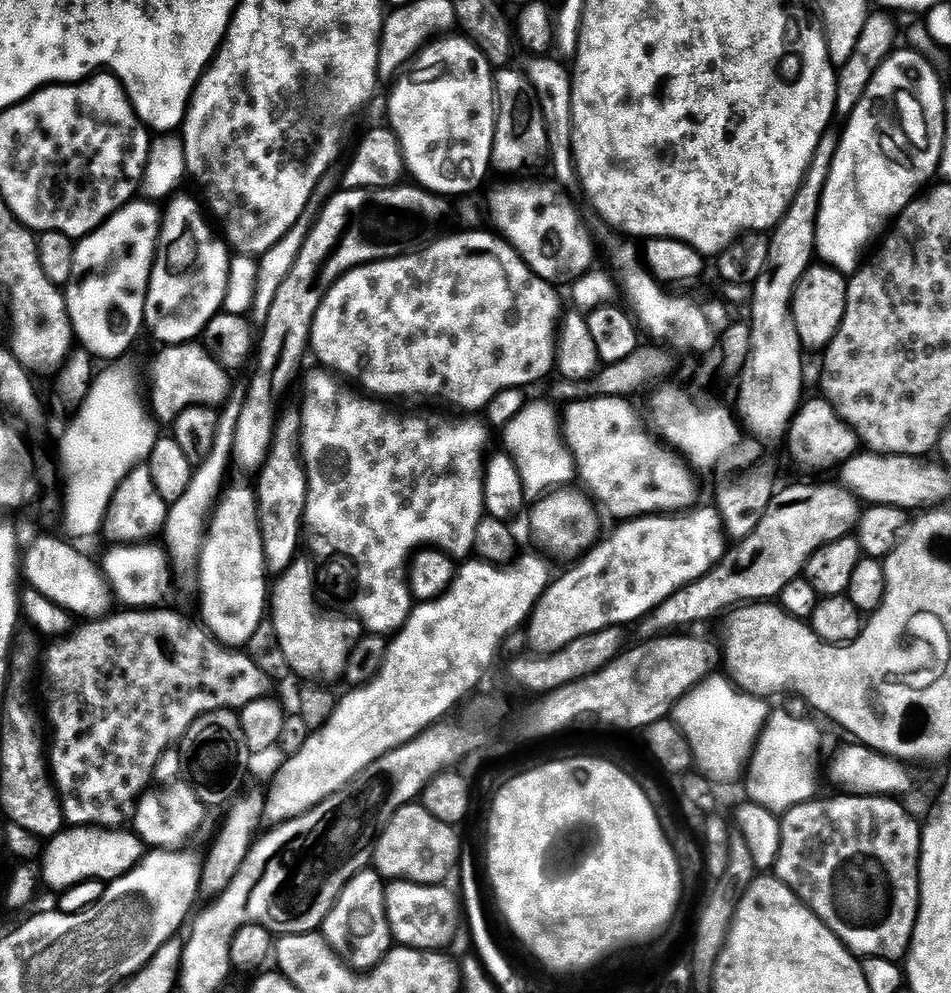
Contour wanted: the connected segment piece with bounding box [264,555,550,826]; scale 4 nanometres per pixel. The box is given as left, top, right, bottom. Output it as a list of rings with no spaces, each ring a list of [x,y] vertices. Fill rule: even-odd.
[[[521,555],[515,562],[509,562],[503,566],[499,564],[490,564],[479,558],[469,559],[469,564],[461,563],[459,565],[456,576],[452,579],[452,585],[449,586],[448,591],[443,596],[439,596],[437,600],[430,600],[427,602],[420,602],[413,607],[409,618],[404,627],[399,632],[391,637],[388,645],[388,653],[384,659],[382,670],[375,676],[368,684],[364,684],[360,688],[352,688],[349,691],[349,696],[340,696],[337,706],[332,711],[329,720],[325,722],[322,727],[311,733],[309,740],[306,742],[302,750],[298,754],[287,757],[283,762],[284,765],[280,768],[280,773],[272,782],[272,790],[268,790],[266,794],[266,805],[264,807],[264,815],[269,825],[275,826],[283,824],[285,820],[292,820],[296,816],[306,814],[314,806],[318,806],[323,800],[328,800],[330,797],[343,793],[344,787],[347,786],[351,780],[355,781],[361,772],[366,770],[366,766],[370,766],[375,760],[381,760],[387,752],[395,752],[397,748],[401,748],[404,744],[415,740],[417,736],[423,736],[425,732],[429,731],[437,722],[443,721],[444,716],[456,703],[459,702],[463,696],[468,696],[480,684],[480,679],[484,676],[484,671],[491,666],[496,660],[496,655],[500,652],[500,647],[504,644],[504,639],[507,638],[511,632],[516,632],[525,627],[529,623],[530,617],[536,611],[536,606],[544,597],[544,591],[548,589],[550,583],[550,575],[548,576],[548,564],[540,556],[524,556]]]

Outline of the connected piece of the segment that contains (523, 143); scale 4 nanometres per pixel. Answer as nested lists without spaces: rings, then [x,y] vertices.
[[[515,67],[501,68],[495,73],[498,107],[496,109],[496,133],[492,147],[492,168],[505,172],[512,178],[515,172],[536,168],[545,163],[548,156],[548,135],[542,106],[534,86],[523,71],[515,72]]]

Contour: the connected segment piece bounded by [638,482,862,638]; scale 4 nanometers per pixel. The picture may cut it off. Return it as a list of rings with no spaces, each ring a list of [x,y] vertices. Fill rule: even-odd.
[[[807,482],[800,484],[795,491],[784,492],[783,495],[772,498],[772,505],[766,510],[762,522],[758,522],[758,530],[754,530],[750,538],[737,543],[736,552],[729,551],[705,576],[666,598],[666,602],[659,604],[649,616],[639,621],[638,629],[640,628],[641,637],[659,638],[677,630],[688,630],[691,629],[688,628],[691,624],[712,620],[719,612],[727,613],[749,602],[775,601],[781,590],[790,586],[790,582],[801,579],[804,567],[818,550],[822,550],[822,546],[833,544],[843,536],[852,536],[855,533],[856,526],[860,523],[861,511],[861,501],[851,492],[840,486],[831,488],[828,484],[814,485],[813,482]]]

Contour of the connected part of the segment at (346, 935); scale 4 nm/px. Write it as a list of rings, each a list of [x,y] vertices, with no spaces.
[[[367,870],[358,873],[342,889],[336,904],[326,918],[322,935],[337,956],[353,970],[372,970],[393,947],[392,931],[386,918],[386,884],[379,872]]]

